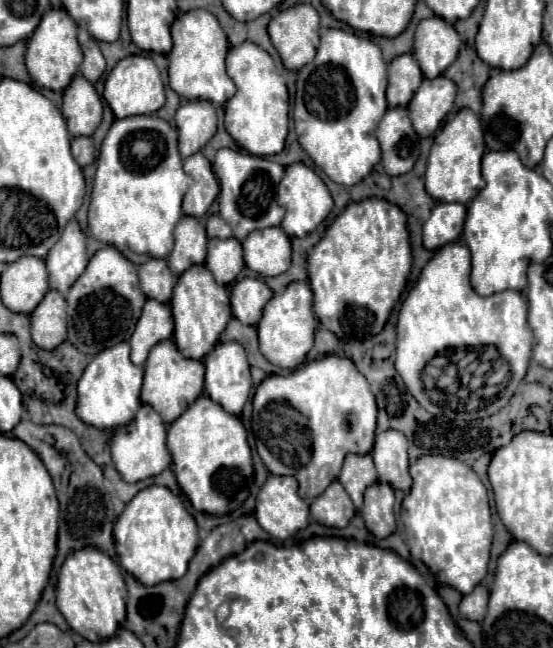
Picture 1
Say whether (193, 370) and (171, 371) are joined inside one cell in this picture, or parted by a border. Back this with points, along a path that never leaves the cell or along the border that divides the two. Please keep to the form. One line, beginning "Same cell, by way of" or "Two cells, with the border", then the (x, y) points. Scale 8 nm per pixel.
Same cell, by way of (182, 371)

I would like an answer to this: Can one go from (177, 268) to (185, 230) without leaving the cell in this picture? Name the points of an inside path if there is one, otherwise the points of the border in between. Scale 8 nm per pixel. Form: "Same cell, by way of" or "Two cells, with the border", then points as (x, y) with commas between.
Same cell, by way of (178, 249)

